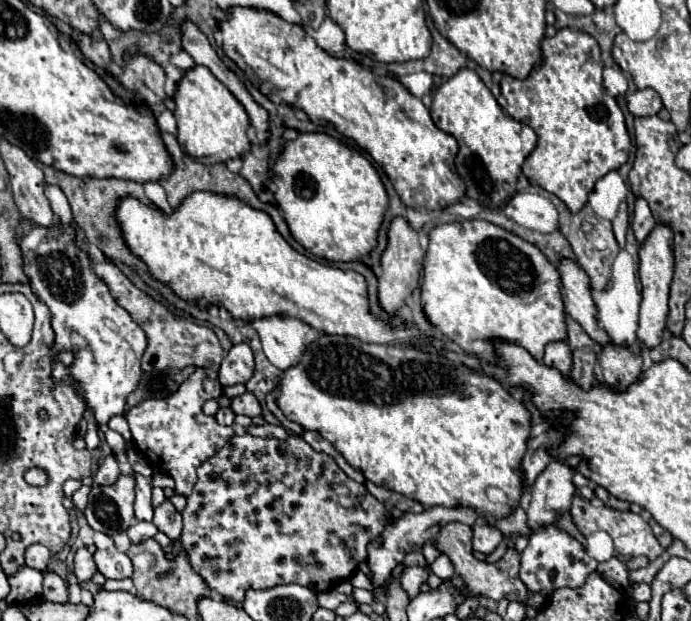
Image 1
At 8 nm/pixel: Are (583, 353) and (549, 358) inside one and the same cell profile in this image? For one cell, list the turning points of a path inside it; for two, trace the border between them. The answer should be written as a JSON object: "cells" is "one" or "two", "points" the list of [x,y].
{"cells":"two","points":[[566,342],[570,346],[571,352],[573,353],[573,365],[569,376]]}

